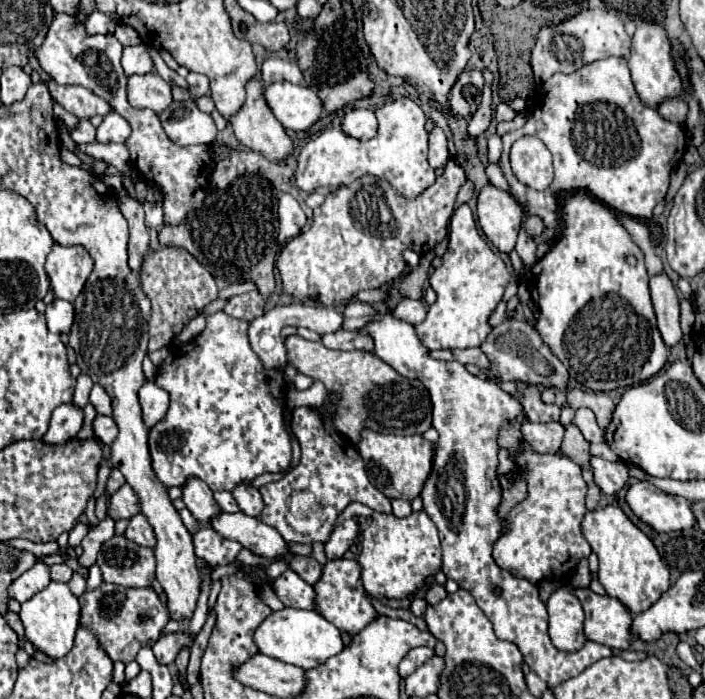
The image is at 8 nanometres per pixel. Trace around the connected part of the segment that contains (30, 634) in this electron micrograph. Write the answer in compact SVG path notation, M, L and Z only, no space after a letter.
M51 581L49 587L45 587L43 591L39 591L37 595L33 595L31 599L27 599L25 603L21 603L21 623L25 627L25 637L27 641L33 643L33 647L41 653L45 653L51 659L61 659L69 653L69 649L73 647L73 639L75 639L75 631L79 627L79 613L81 613L81 605L79 599L69 591L67 583L57 583Z

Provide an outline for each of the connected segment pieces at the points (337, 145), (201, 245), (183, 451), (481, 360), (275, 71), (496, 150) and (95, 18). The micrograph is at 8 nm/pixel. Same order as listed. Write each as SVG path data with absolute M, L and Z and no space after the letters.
M395 99L377 107L375 115L379 121L379 129L377 129L377 135L369 141L355 141L347 137L341 129L325 129L325 133L311 139L299 153L299 167L295 173L297 187L303 189L305 193L329 195L337 187L351 185L355 179L363 175L373 175L373 177L389 181L397 195L405 199L413 199L421 195L429 185L433 185L437 175L435 175L435 169L431 169L431 165L427 163L427 131L425 131L425 113L421 111L421 107L415 105L411 99Z
M243 175L225 191L213 191L205 205L191 211L187 223L177 227L165 225L159 233L159 243L165 247L179 247L191 253L199 263L213 273L219 283L243 283L251 281L257 285L263 297L275 291L275 255L279 253L277 243L277 189L257 175Z
M219 311L215 315L207 317L207 327L201 335L197 335L193 341L177 347L175 351L169 353L169 357L161 363L157 375L155 375L155 383L169 393L169 411L167 415L149 431L149 453L151 453L151 465L155 471L157 481L161 481L165 487L181 487L185 483L187 477L195 475L199 479L203 479L213 491L233 491L237 487L237 483L241 481L253 481L255 477L263 475L263 473L281 473L285 471L285 467L291 463L291 443L289 443L289 433L285 431L283 425L283 405L285 405L285 377L281 369L265 369L263 363L259 361L259 357L253 353L249 339L247 339L247 321L229 317L227 313Z
M473 347L473 349L437 349L437 351L429 351L429 355L435 359L443 359L443 361L459 361L463 365L475 363L481 369L489 367L489 359L485 357L485 353L479 347Z
M269 57L261 65L261 81L263 83L275 83L275 81L289 81L289 83L301 83L303 75L301 69L285 59L279 57Z
M495 133L489 137L489 161L493 163L499 163L501 159L501 149L503 149L503 143L501 143L501 137Z
M96 10L92 12L86 22L86 31L89 35L93 33L113 34L115 26L111 24L109 18L105 14Z

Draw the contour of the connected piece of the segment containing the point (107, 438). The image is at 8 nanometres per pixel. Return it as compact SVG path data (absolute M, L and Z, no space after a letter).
M97 415L93 419L93 439L105 445L111 445L113 439L117 437L117 425L111 417L105 415Z

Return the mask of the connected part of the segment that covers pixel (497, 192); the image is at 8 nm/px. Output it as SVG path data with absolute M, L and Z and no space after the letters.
M489 183L479 193L477 217L485 237L501 253L511 253L517 241L519 225L521 225L519 203L515 203L515 199L509 193Z

